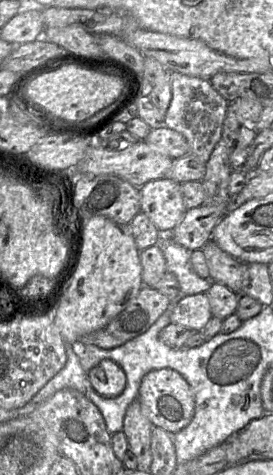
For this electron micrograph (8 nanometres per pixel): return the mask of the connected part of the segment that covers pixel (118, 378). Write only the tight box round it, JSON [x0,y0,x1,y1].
[87,359,127,398]

